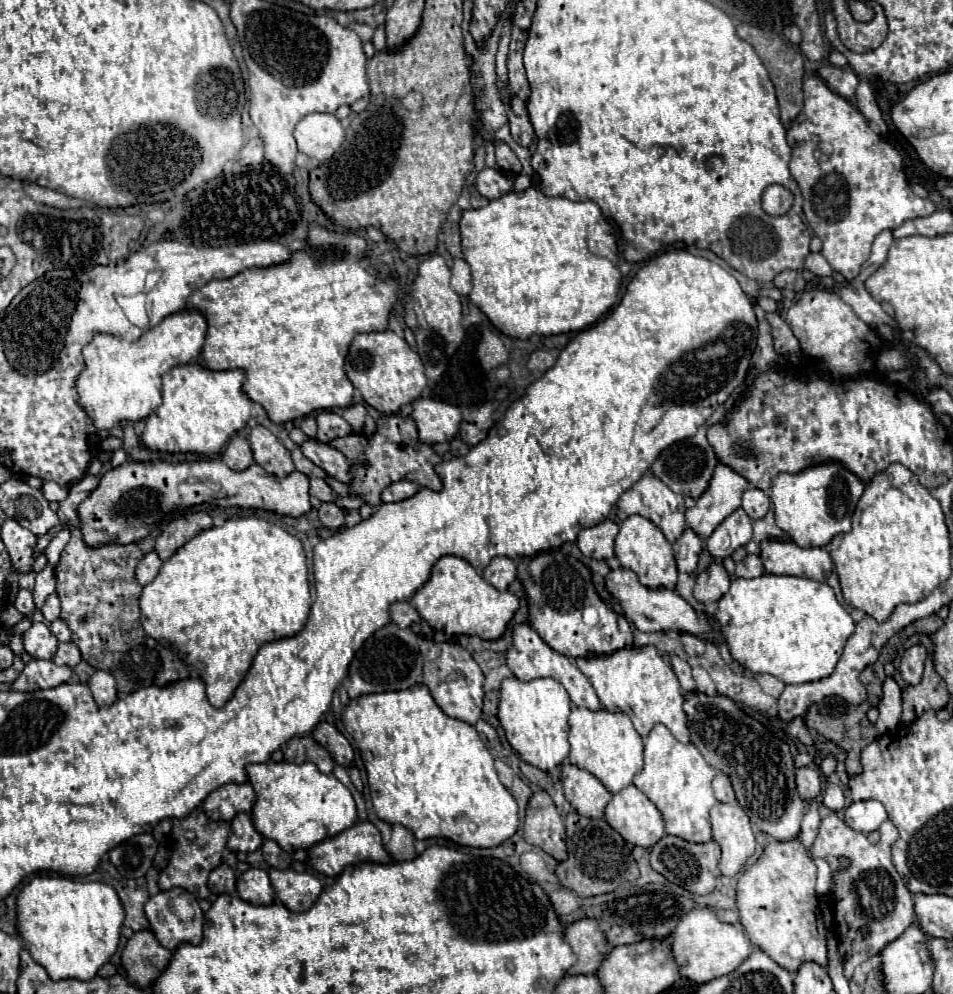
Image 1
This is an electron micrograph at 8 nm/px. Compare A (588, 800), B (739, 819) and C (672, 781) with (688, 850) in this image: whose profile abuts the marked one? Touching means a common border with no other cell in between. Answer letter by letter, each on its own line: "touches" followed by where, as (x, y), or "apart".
A: apart
B: touches (720, 854)
C: touches (686, 839)

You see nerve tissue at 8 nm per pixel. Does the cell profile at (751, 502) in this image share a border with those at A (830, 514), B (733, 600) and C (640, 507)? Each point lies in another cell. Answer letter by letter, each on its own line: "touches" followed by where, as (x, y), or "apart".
A: touches (770, 501)
B: apart
C: apart

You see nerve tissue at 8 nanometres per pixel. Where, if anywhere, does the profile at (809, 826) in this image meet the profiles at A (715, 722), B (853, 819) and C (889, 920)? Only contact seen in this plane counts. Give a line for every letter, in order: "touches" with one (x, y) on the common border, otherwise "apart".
A: touches (801, 819)
B: apart
C: touches (816, 834)

